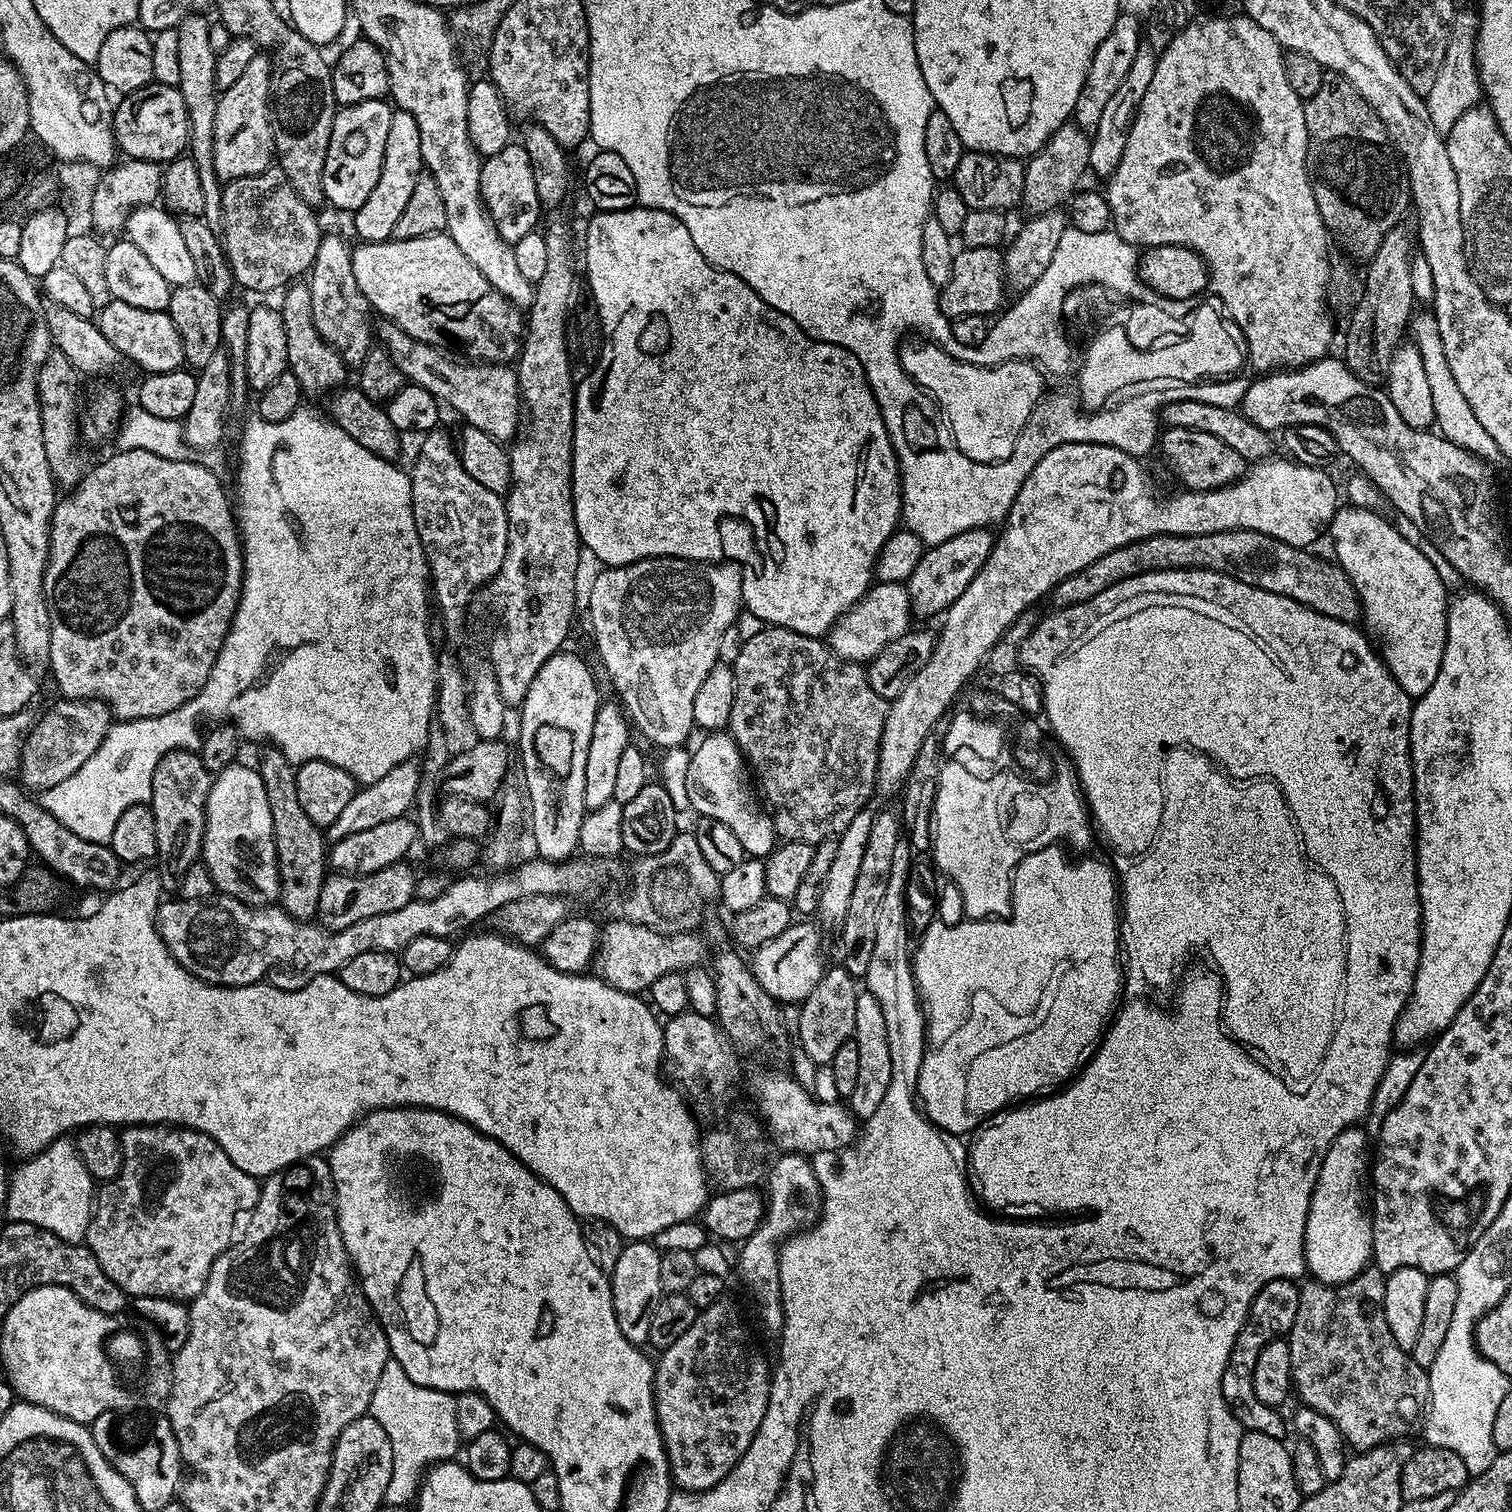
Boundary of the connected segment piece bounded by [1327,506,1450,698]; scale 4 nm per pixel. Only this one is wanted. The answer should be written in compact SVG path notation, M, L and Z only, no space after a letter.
M1355 506L1337 507L1327 535L1332 536L1335 563L1348 575L1358 594L1362 620L1365 625L1368 623L1371 639L1380 640L1380 659L1390 670L1394 682L1398 682L1408 696L1419 698L1430 690L1430 686L1434 686L1434 678L1438 678L1438 670L1442 666L1450 595L1444 589L1444 580L1432 565L1431 558L1418 545L1411 544L1390 521L1377 514L1377 511Z

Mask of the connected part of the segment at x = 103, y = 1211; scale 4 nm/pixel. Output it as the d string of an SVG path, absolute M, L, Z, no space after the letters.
M133 1124L120 1132L120 1145L122 1146L122 1170L120 1175L107 1181L99 1189L92 1210L92 1221L88 1227L86 1246L94 1254L94 1258L98 1258L98 1266L106 1270L106 1278L110 1278L110 1282L118 1285L124 1291L125 1297L157 1296L167 1300L191 1302L206 1286L206 1278L210 1274L213 1262L233 1243L232 1231L236 1228L236 1215L244 1211L247 1213L255 1208L260 1197L261 1181L255 1176L246 1174L246 1170L238 1170L238 1166L230 1162L226 1150L222 1150L222 1146L214 1142L214 1138L193 1128L182 1128L171 1124Z

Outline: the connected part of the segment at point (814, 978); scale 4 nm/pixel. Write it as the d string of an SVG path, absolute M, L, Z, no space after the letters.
M794 922L778 938L766 942L751 953L750 967L756 981L781 1005L799 1005L818 986L824 977L824 940L812 924Z

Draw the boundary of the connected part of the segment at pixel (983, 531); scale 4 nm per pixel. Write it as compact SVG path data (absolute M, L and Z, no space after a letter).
M975 528L966 534L958 534L954 538L950 538L946 542L929 547L925 551L921 561L914 567L914 572L910 574L906 581L908 597L912 603L913 617L920 616L936 616L947 612L948 607L959 598L961 594L970 586L970 582L974 582L974 578L978 574L978 570L982 570L982 566L986 562L986 558L990 558L990 550L994 543L994 536L988 528Z

